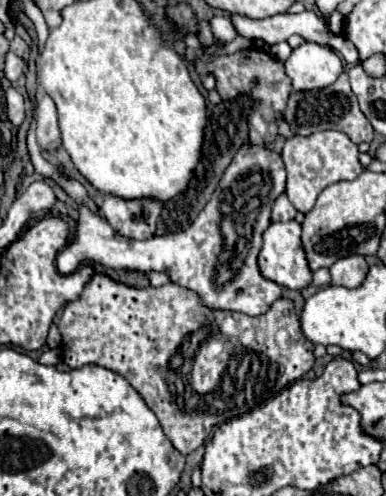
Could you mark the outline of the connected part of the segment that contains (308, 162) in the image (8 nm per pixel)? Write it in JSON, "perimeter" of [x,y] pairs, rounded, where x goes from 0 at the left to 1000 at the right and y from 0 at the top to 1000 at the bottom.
{"perimeter":[[[824,264],[798,276],[762,272],[741,284],[731,300],[731,325],[746,345],[741,393],[751,409],[782,429],[798,429],[813,417],[819,397],[839,377],[870,365],[922,361],[943,345],[943,337],[927,325],[927,296],[902,280],[902,272],[881,264]]]}

